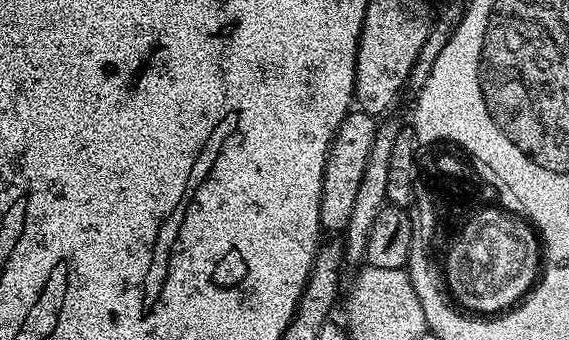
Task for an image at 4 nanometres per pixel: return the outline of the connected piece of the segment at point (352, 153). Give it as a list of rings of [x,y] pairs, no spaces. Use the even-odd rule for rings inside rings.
[[[360,108],[350,109],[348,116],[337,130],[333,143],[329,146],[329,155],[325,157],[323,188],[319,200],[319,220],[321,229],[326,235],[344,235],[347,224],[351,224],[355,196],[358,195],[359,184],[363,181],[363,170],[367,168],[371,144],[375,144],[375,132],[378,125],[378,119],[374,115],[365,114]]]

